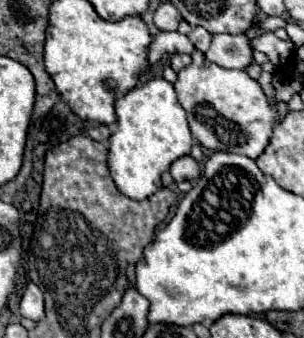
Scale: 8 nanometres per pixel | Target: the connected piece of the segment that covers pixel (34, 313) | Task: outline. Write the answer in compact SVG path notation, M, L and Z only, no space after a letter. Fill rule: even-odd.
M28 281L26 285L26 291L22 295L22 301L20 301L20 315L22 317L28 317L32 321L40 321L44 317L44 295L42 291L38 289L36 283Z

